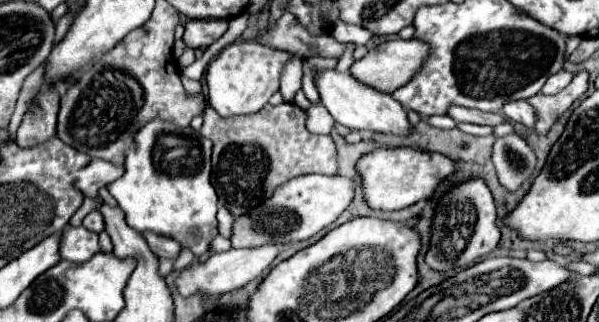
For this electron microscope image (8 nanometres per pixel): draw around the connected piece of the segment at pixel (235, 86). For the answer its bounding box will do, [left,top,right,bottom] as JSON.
[208,41,292,116]

